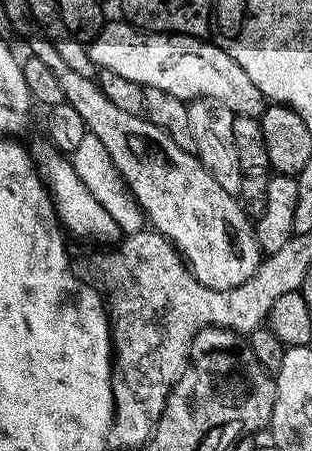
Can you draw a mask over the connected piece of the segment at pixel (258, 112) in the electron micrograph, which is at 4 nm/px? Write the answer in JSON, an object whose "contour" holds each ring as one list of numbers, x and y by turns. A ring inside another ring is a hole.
{"contour":[[126,20,116,25,108,24,94,41,87,45,92,66,102,67,133,79,144,87,157,87,177,95,177,99,193,102,200,99,216,101,229,107,241,117,262,117,265,98,243,68,214,40,189,37,182,33,157,33,144,31]]}

